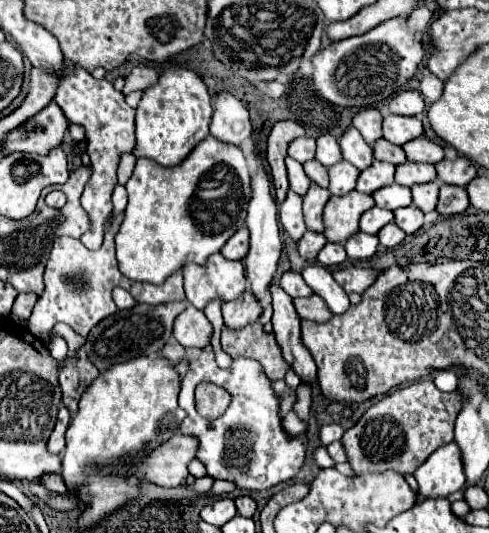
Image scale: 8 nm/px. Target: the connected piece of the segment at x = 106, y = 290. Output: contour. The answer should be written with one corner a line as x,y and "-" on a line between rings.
124,214
114,216
112,226
106,232
104,244
96,252
86,250
86,246
80,244
80,240
68,238
68,236
62,236
54,242
50,258
46,262
46,270
44,270
44,292
42,292
42,296
38,296
38,302
28,320
28,328
32,334
44,334
44,332
52,330
58,322
64,322
80,336
88,336
88,332
98,322
118,311
112,298
112,290
116,286
128,290
136,298
136,302
144,302
144,304
152,304
152,306
186,298
180,272
174,272
160,286
138,284
138,282
126,280
126,276
122,276
118,272
116,254
114,254
114,236
122,224
122,218
124,218

